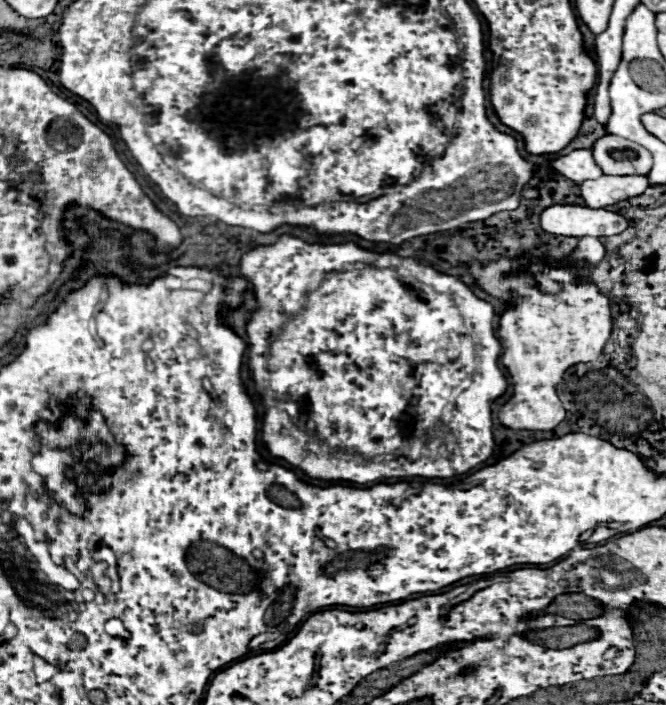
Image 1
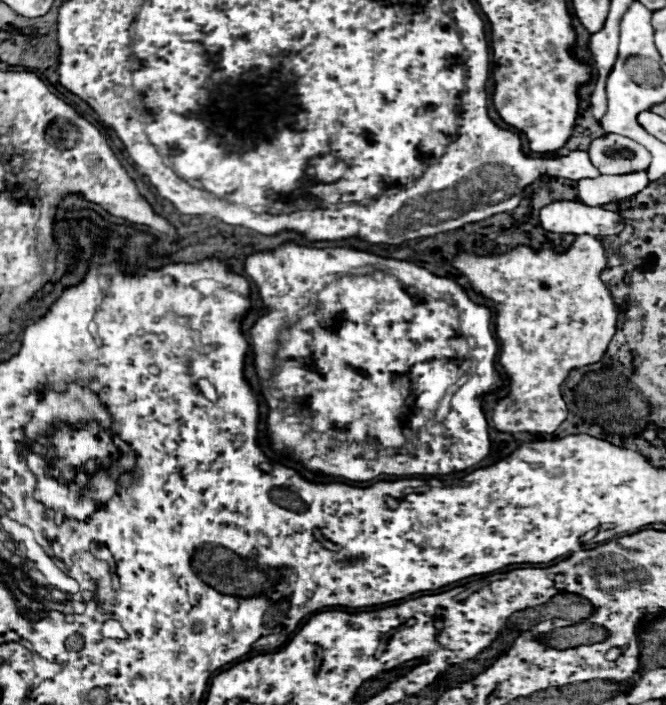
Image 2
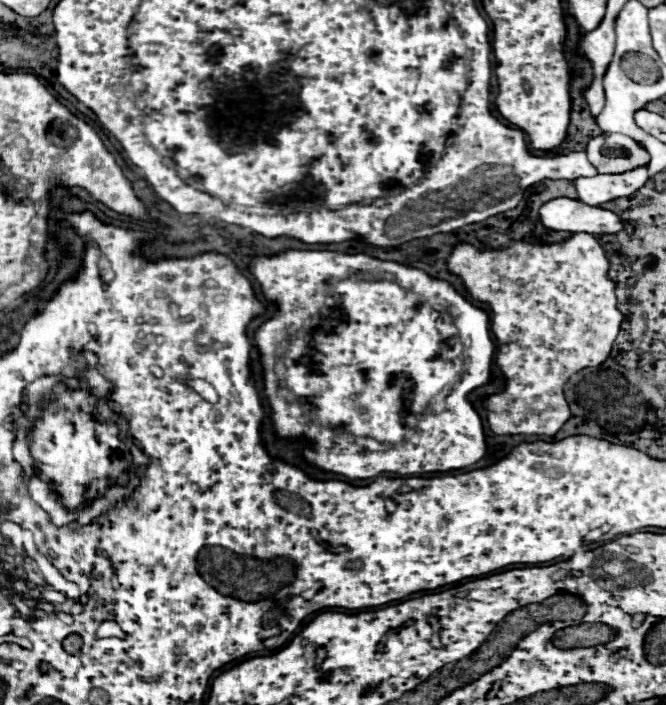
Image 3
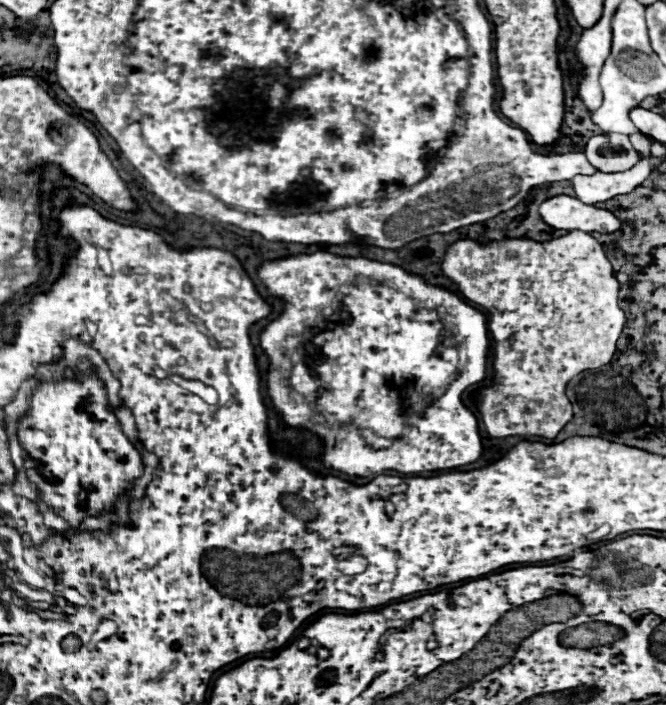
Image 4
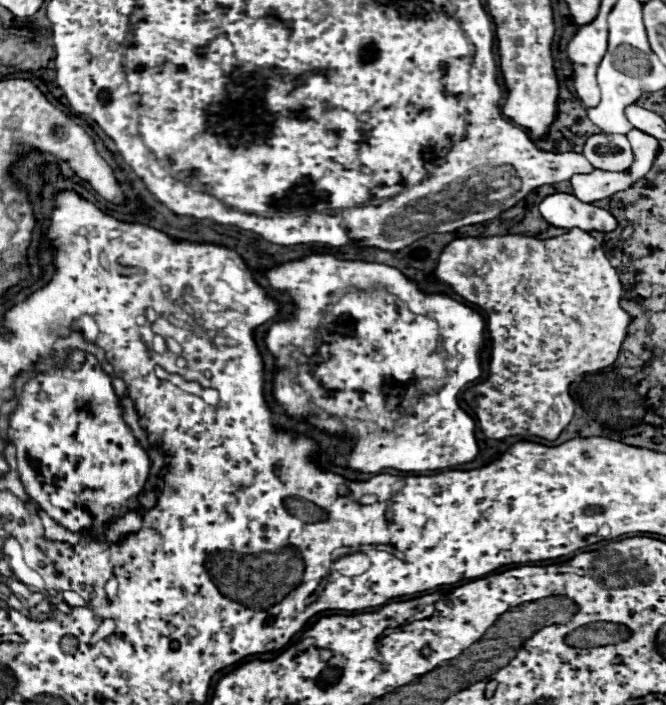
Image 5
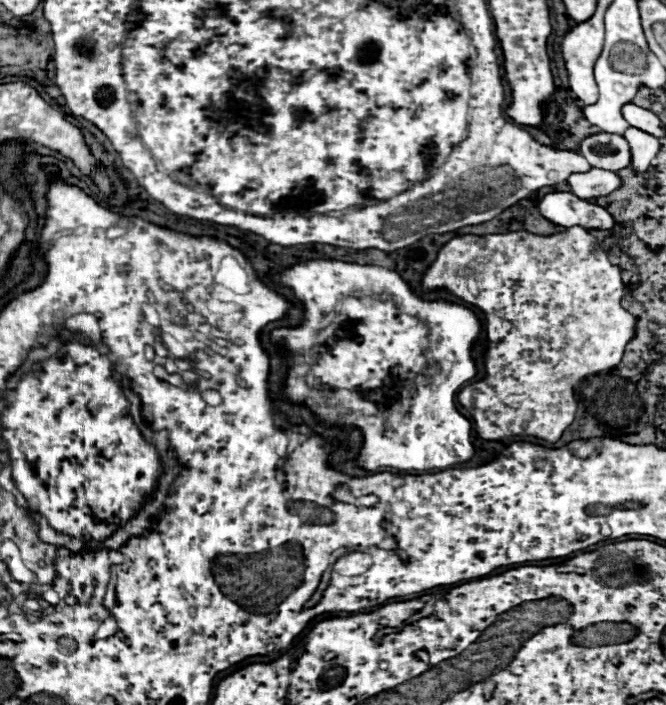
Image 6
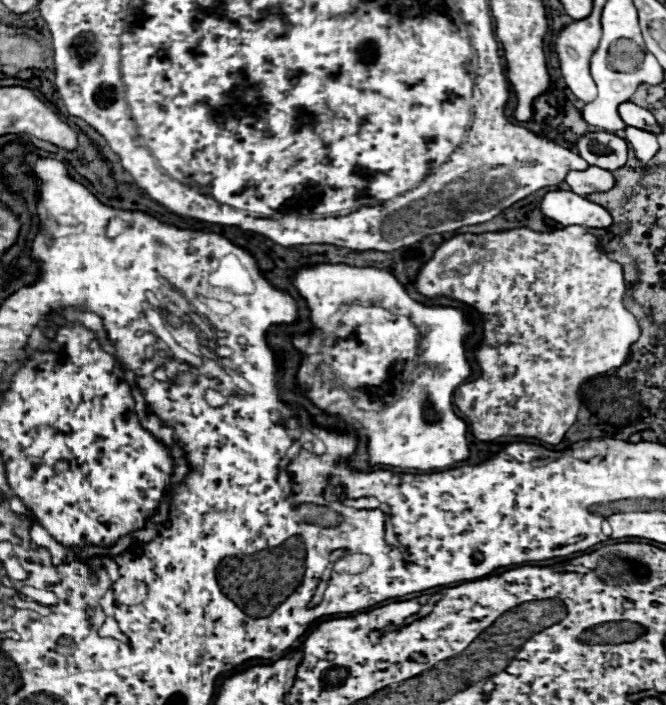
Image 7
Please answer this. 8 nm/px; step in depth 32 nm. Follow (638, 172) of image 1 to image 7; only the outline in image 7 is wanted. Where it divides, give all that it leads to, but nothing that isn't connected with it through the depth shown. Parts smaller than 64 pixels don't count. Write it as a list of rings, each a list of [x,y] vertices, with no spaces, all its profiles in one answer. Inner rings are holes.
[[[590,132],[578,140],[578,154],[590,166],[618,170],[628,162],[628,144],[624,138],[608,132]]]

